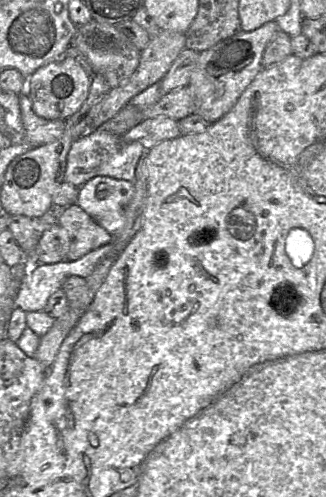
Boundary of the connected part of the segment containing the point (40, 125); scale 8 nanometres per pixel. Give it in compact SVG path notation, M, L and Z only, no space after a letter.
M27 91L19 94L20 112L26 136L32 146L40 146L59 138L65 129L65 120L49 120L38 116Z

